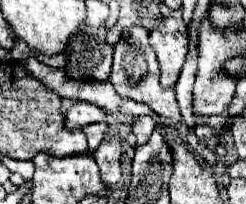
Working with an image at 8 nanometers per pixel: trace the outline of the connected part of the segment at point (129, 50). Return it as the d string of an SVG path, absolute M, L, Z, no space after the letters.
M132 26L132 28L128 28L128 34L130 34L128 38L120 40L114 46L114 64L112 64L112 74L110 74L112 86L124 98L144 102L160 118L170 120L170 122L180 120L180 110L178 110L178 102L176 102L174 90L160 86L160 66L156 62L154 48L148 44L148 36L150 36L148 28L144 28L144 26Z

